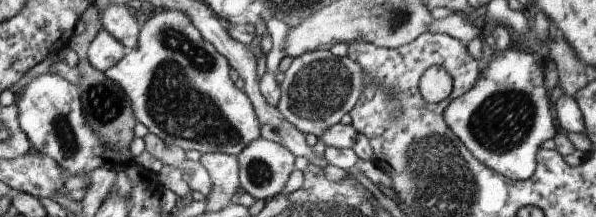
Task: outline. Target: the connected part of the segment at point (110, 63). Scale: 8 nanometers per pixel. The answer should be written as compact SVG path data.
M102 29L88 49L87 61L91 63L93 69L105 73L120 63L126 54L127 51L123 45L114 39L113 35Z

